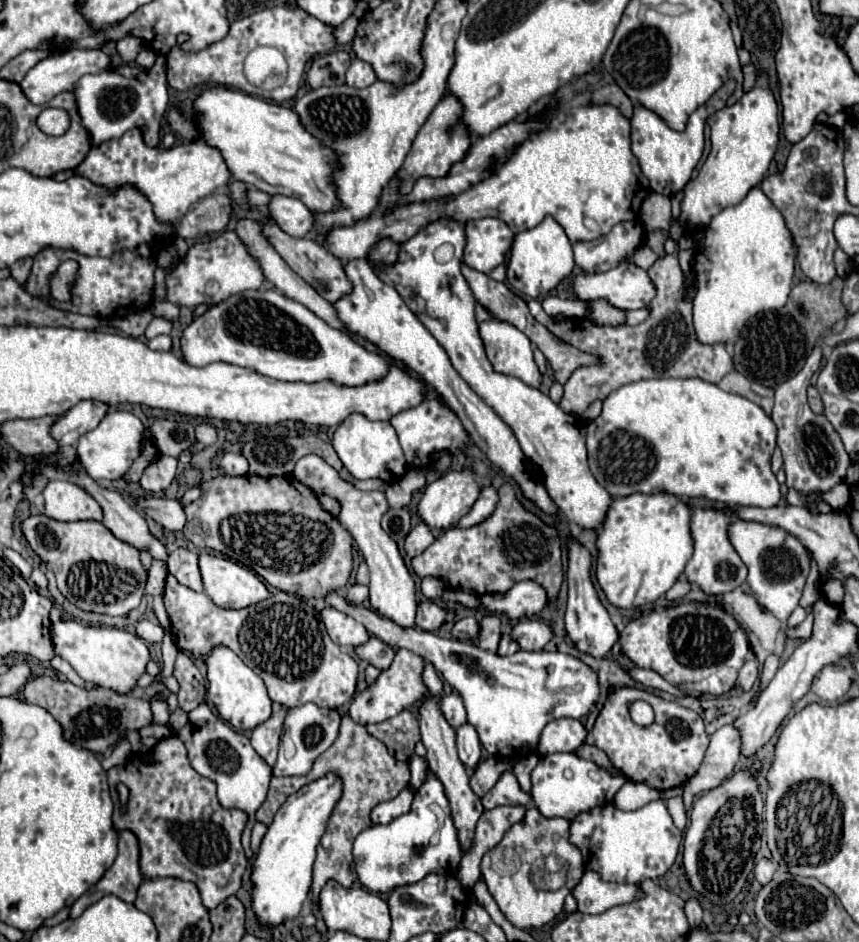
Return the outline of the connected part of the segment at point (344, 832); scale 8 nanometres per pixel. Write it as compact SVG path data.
M344 715L338 739L334 741L334 745L328 751L324 751L314 761L314 767L312 767L312 771L308 775L304 775L304 777L272 777L268 797L262 803L262 807L256 811L256 819L260 823L264 823L264 825L270 825L274 815L276 815L276 811L282 807L282 803L286 801L288 795L292 795L302 785L306 785L306 783L326 775L330 771L334 771L336 775L342 777L344 793L342 793L342 799L338 801L338 805L336 805L336 809L334 809L334 813L330 817L326 833L324 833L322 841L320 841L320 845L316 849L314 877L312 877L314 903L318 901L318 891L324 887L324 883L328 879L336 879L344 887L352 887L352 883L356 881L354 859L352 859L352 843L354 843L354 839L360 835L360 831L364 831L364 829L374 825L372 819L370 819L372 809L378 803L396 797L404 787L408 787L408 781L410 781L408 763L398 761L392 755L388 755L384 743L380 743L378 739L368 735L364 725L358 725L348 715Z

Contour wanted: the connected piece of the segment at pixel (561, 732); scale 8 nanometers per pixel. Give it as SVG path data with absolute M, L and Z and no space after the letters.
M558 719L544 727L542 739L538 743L538 753L562 753L576 751L586 741L586 727L578 719Z

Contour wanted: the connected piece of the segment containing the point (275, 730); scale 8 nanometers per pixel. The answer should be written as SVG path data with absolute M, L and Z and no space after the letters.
M280 705L280 709L274 711L268 721L260 723L258 727L254 727L254 731L250 735L252 747L256 749L258 755L262 755L262 759L268 765L274 765L276 763L278 741L280 741L280 735L282 735L282 723L284 723L286 713L288 713L288 707Z

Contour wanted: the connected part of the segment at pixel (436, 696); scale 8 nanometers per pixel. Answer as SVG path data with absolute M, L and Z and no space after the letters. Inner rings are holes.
M424 663L424 669L422 669L422 683L426 685L428 693L426 697L422 699L422 705L418 709L420 717L420 733L422 733L422 743L428 751L426 759L428 759L428 767L438 775L438 779L442 779L442 785L446 787L446 795L450 799L450 807L452 807L452 817L454 817L454 823L456 823L456 829L458 829L458 837L460 837L460 843L464 849L470 847L470 839L474 835L474 827L484 811L482 803L480 803L480 797L474 795L474 791L470 789L470 777L468 777L468 771L464 767L464 763L460 761L458 753L456 753L456 745L454 745L454 739L456 739L456 731L450 727L450 723L446 721L446 717L442 715L440 711L440 701L442 701L442 679L440 675L436 673L434 665L432 663Z

